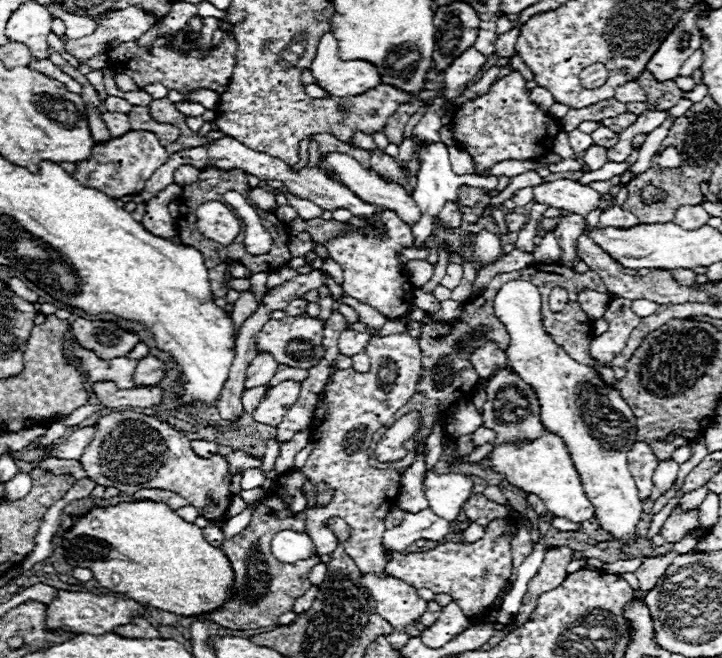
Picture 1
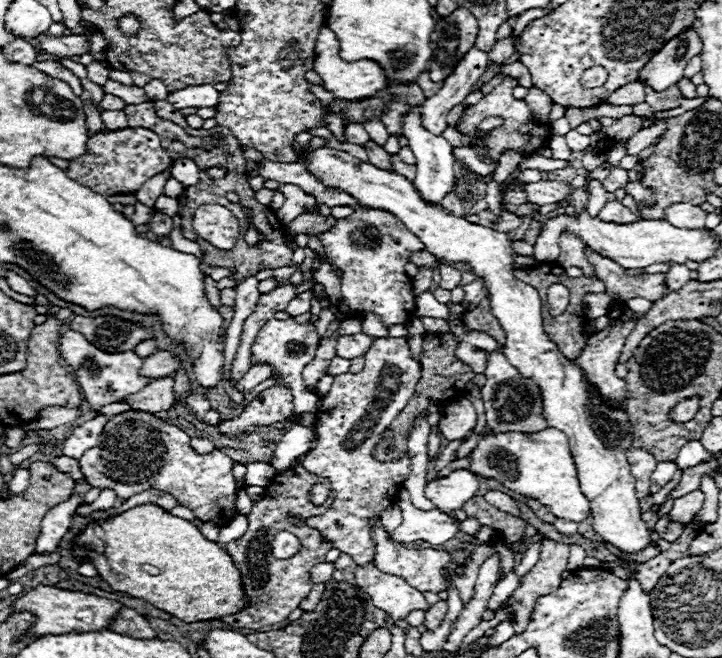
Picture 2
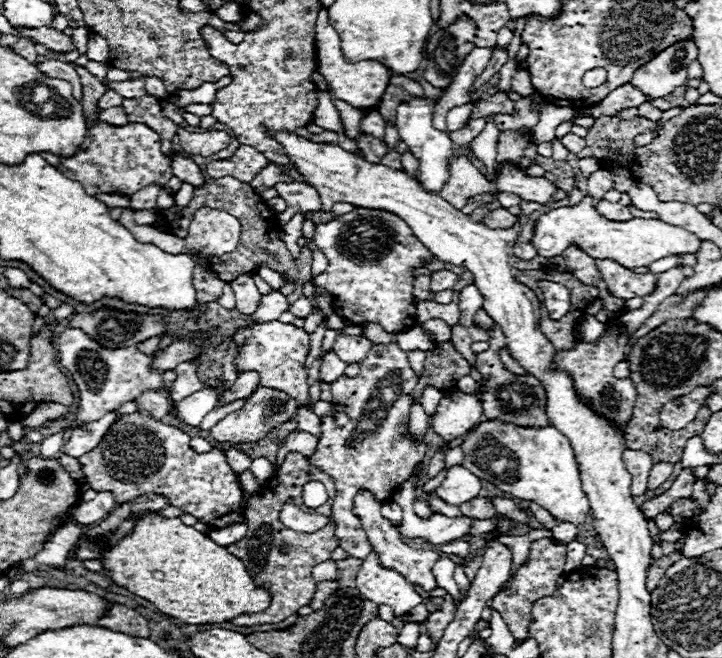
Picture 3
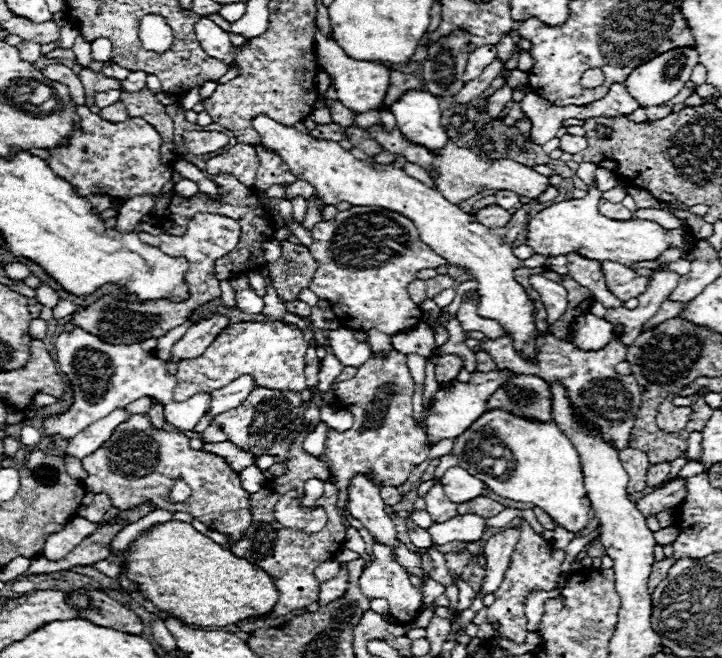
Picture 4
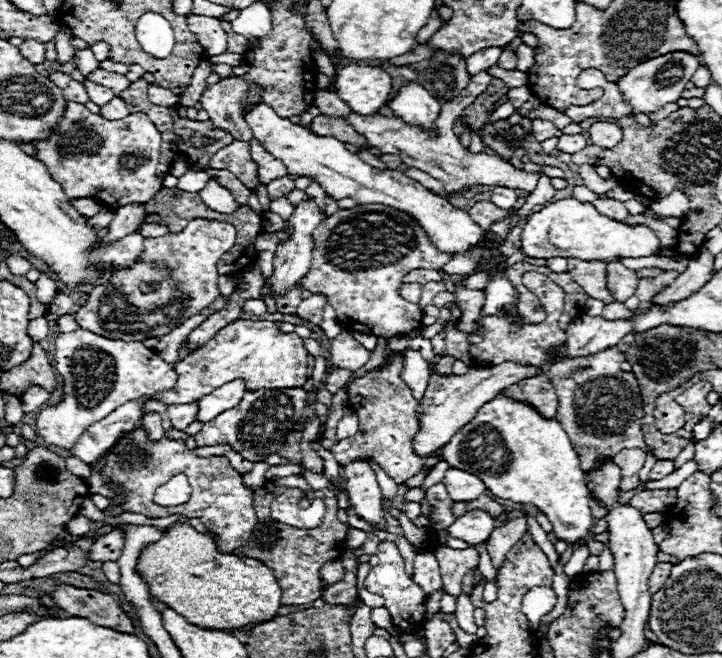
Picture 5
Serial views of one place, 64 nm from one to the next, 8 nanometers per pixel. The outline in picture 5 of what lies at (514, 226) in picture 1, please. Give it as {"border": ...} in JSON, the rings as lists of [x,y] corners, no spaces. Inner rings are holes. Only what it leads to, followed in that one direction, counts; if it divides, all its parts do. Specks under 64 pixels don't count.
{"border":[[[482,200],[482,202],[476,202],[472,208],[466,210],[472,220],[476,220],[476,224],[480,224],[482,228],[488,228],[492,222],[504,218],[504,210],[502,208],[496,208],[492,202],[488,200]]]}

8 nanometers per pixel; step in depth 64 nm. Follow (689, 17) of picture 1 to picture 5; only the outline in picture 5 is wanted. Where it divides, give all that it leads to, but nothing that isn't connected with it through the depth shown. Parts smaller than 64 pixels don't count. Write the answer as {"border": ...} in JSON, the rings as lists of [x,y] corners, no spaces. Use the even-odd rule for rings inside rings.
{"border":[[[672,52],[672,54],[660,56],[660,58],[652,58],[644,64],[638,64],[636,68],[632,68],[632,72],[624,74],[616,84],[618,84],[624,100],[628,100],[628,104],[632,104],[634,112],[650,114],[670,102],[676,102],[682,96],[682,92],[686,90],[686,84],[690,82],[690,78],[698,66],[700,66],[700,62],[692,54]]]}

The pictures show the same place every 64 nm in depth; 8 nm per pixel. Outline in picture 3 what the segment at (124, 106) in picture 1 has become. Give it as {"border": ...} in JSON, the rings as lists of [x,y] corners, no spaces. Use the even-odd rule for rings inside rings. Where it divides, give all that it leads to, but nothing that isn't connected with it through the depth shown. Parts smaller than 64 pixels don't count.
{"border":[[[108,90],[100,100],[98,100],[98,108],[114,108],[114,106],[122,106],[122,96],[114,90]]]}

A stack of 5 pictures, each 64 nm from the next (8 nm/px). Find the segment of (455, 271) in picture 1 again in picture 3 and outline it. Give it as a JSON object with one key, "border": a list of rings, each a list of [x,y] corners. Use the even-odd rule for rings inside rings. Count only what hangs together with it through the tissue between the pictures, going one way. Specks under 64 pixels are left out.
{"border":[[[440,270],[440,272],[434,272],[430,276],[430,292],[440,292],[440,290],[448,290],[456,284],[458,276],[450,270]]]}

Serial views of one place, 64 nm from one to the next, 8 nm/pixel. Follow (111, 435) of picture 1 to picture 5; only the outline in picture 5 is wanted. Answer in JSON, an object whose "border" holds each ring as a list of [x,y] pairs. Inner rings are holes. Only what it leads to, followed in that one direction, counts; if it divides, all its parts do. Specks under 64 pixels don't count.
{"border":[[[144,426],[124,434],[124,438],[116,444],[112,454],[108,454],[108,466],[104,468],[104,474],[92,472],[92,476],[86,480],[90,492],[98,492],[102,496],[108,496],[110,490],[106,486],[106,480],[114,478],[120,482],[128,492],[128,500],[124,508],[128,512],[138,512],[148,518],[166,518],[172,514],[180,514],[184,518],[202,518],[208,532],[212,532],[216,538],[216,546],[220,552],[232,552],[238,546],[244,546],[252,530],[256,528],[256,510],[254,510],[254,490],[246,488],[242,484],[242,474],[236,472],[228,458],[224,456],[196,456],[192,450],[184,446],[182,440],[166,440],[160,442],[148,442],[148,436],[144,432]],[[176,474],[186,474],[188,482],[192,486],[192,496],[188,502],[180,506],[158,506],[152,502],[152,496],[156,488],[160,488],[164,482],[168,482]]]}

